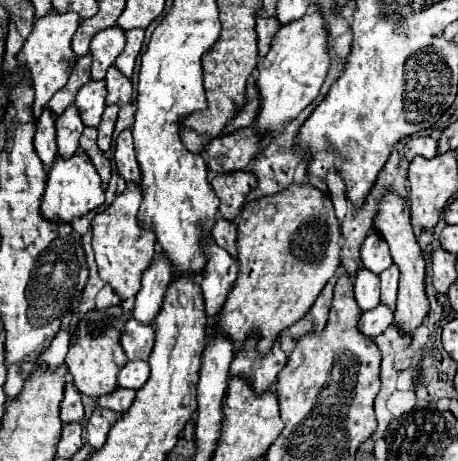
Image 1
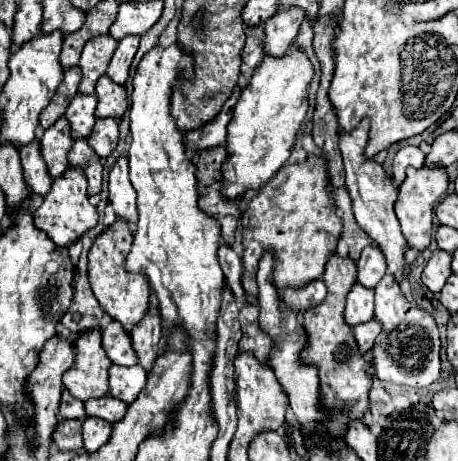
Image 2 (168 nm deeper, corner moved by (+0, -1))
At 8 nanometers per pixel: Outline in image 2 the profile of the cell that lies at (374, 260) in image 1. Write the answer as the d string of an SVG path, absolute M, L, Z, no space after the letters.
M365 247L365 251L361 253L361 259L357 261L357 269L359 269L359 275L357 275L357 281L367 287L367 289L373 289L379 279L385 275L387 271L387 265L385 265L385 257L381 253L379 247Z

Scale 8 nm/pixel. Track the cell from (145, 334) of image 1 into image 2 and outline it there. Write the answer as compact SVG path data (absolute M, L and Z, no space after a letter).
M111 321L101 331L101 337L103 337L103 349L115 365L123 365L123 367L137 365L137 357L135 357L135 351L131 347L131 337L125 333L121 323Z

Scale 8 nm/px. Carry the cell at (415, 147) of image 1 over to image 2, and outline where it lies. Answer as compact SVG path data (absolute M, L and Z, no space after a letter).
M405 145L397 151L395 159L393 159L393 185L397 187L403 177L405 177L405 169L407 167L415 167L415 169L421 169L423 167L423 161L425 161L425 155L419 147L413 147L413 145Z

